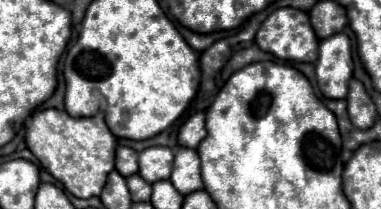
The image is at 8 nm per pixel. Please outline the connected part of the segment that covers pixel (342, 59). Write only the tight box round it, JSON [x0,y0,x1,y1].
[315,34,352,98]

